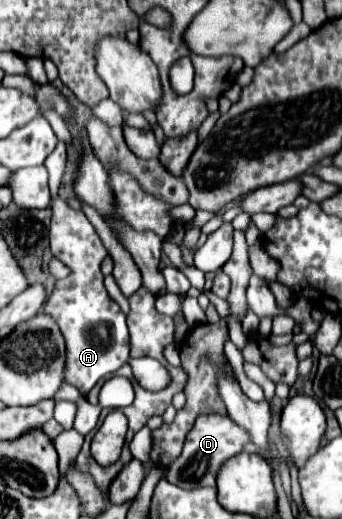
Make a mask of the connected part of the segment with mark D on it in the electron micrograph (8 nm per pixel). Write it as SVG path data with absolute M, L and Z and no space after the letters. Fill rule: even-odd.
M203 414L195 420L195 426L185 438L185 446L181 456L169 466L167 480L181 488L203 488L203 486L217 486L217 472L225 460L237 456L251 438L247 430L239 428L227 414Z

